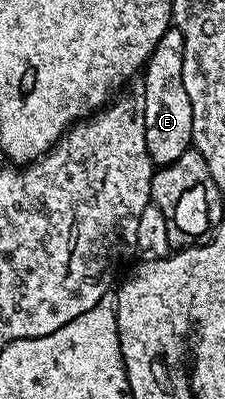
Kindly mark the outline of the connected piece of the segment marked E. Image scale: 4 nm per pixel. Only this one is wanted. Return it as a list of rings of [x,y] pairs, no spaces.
[[[172,27],[165,31],[165,35],[161,35],[145,66],[147,78],[141,82],[145,99],[145,143],[151,156],[151,163],[156,167],[173,163],[173,159],[177,159],[185,150],[192,148],[193,107],[189,103],[189,95],[185,95],[182,66],[181,31]]]

